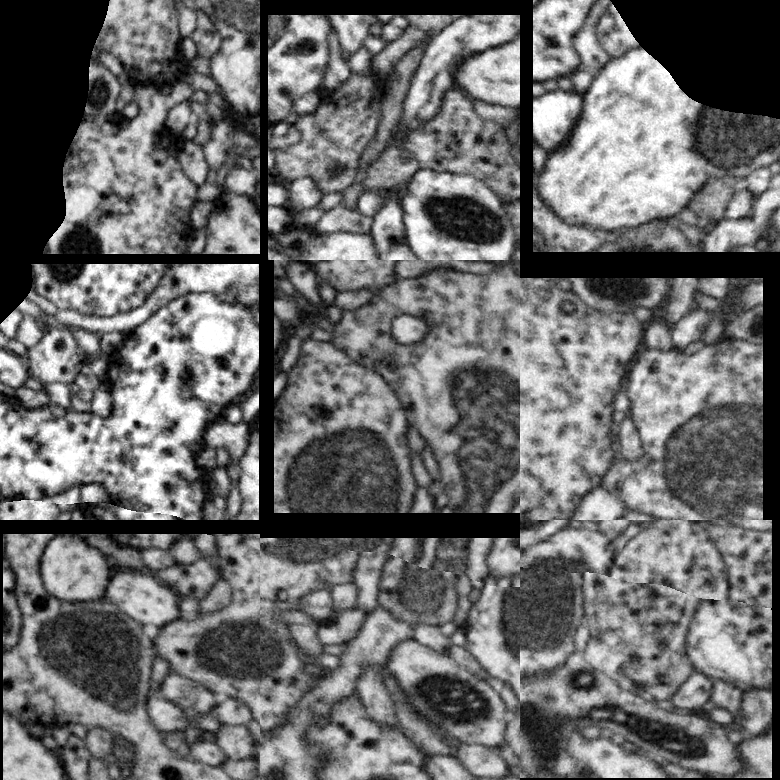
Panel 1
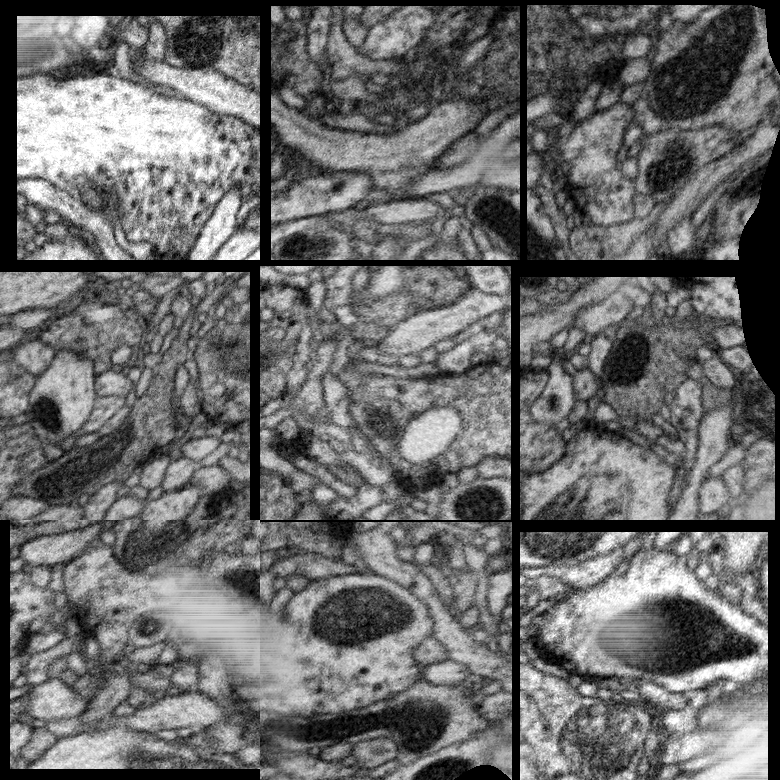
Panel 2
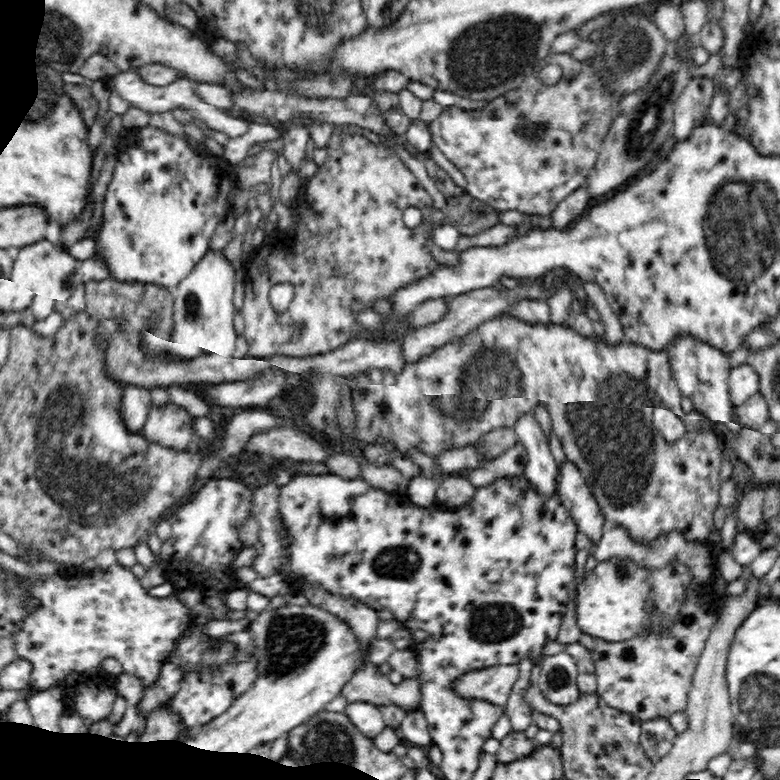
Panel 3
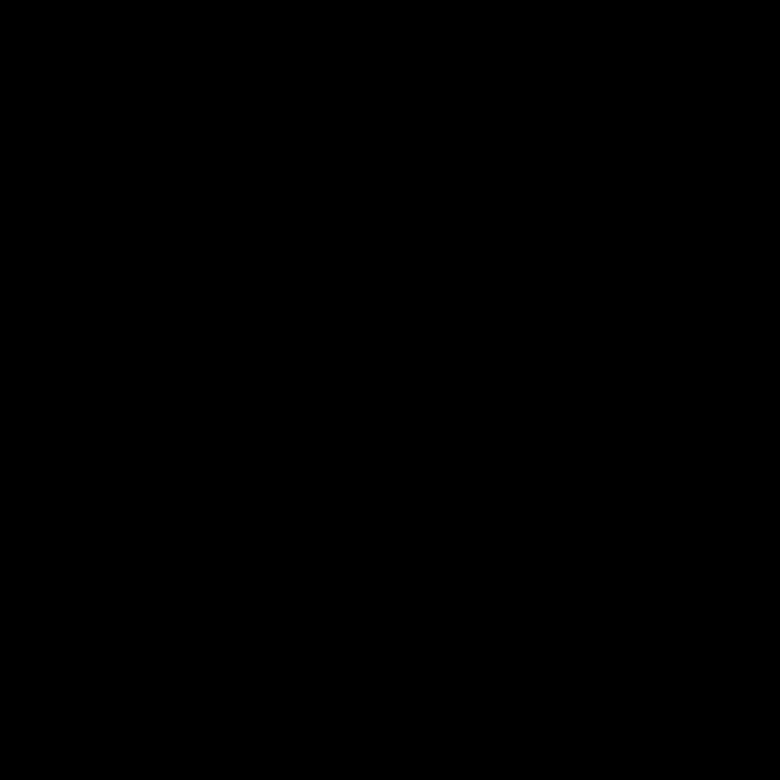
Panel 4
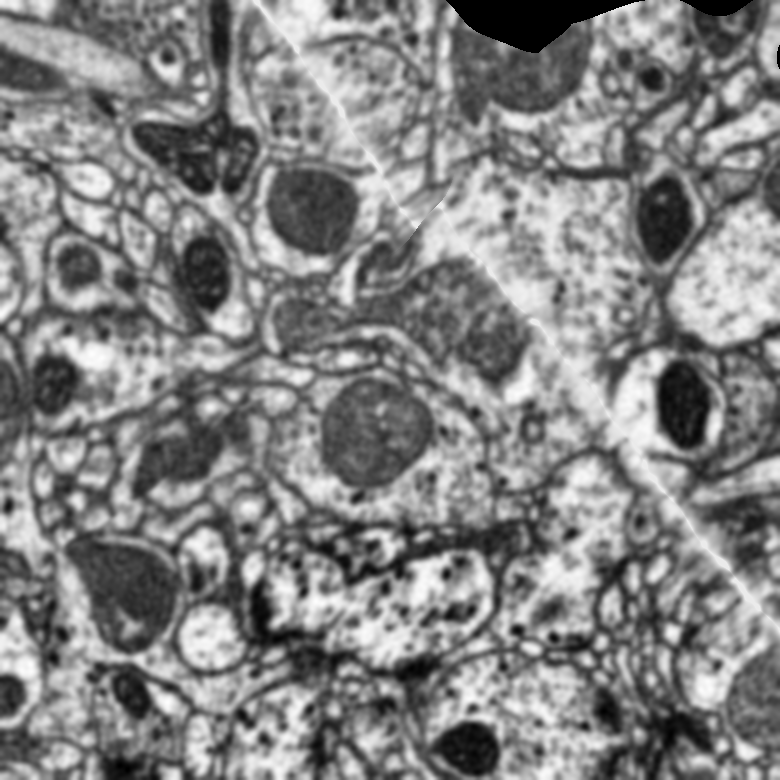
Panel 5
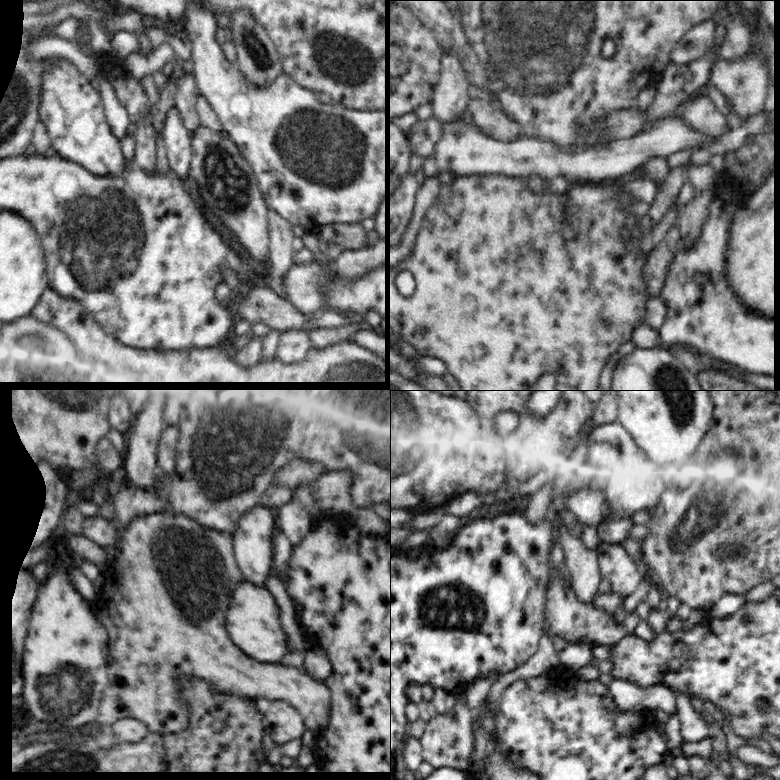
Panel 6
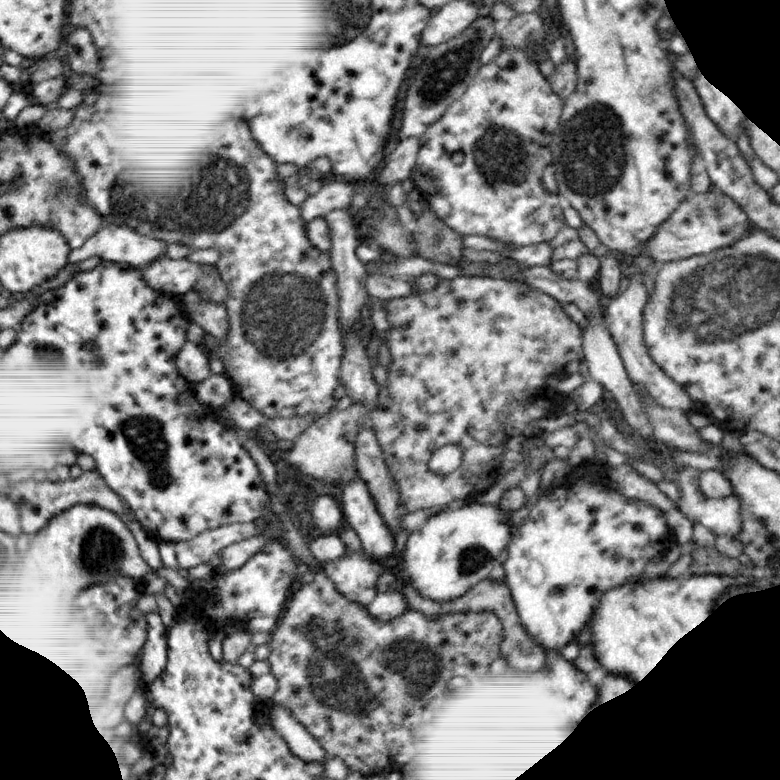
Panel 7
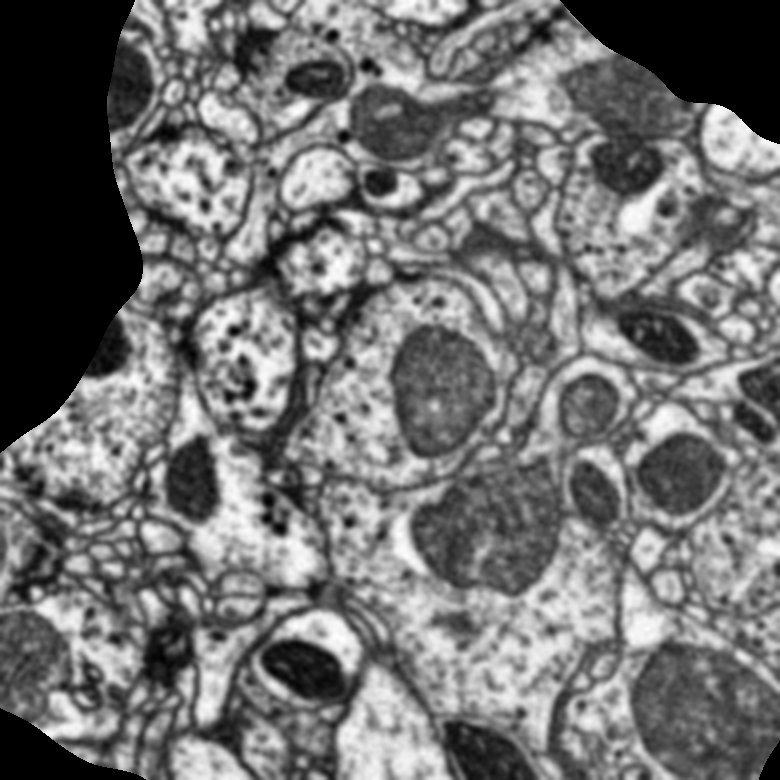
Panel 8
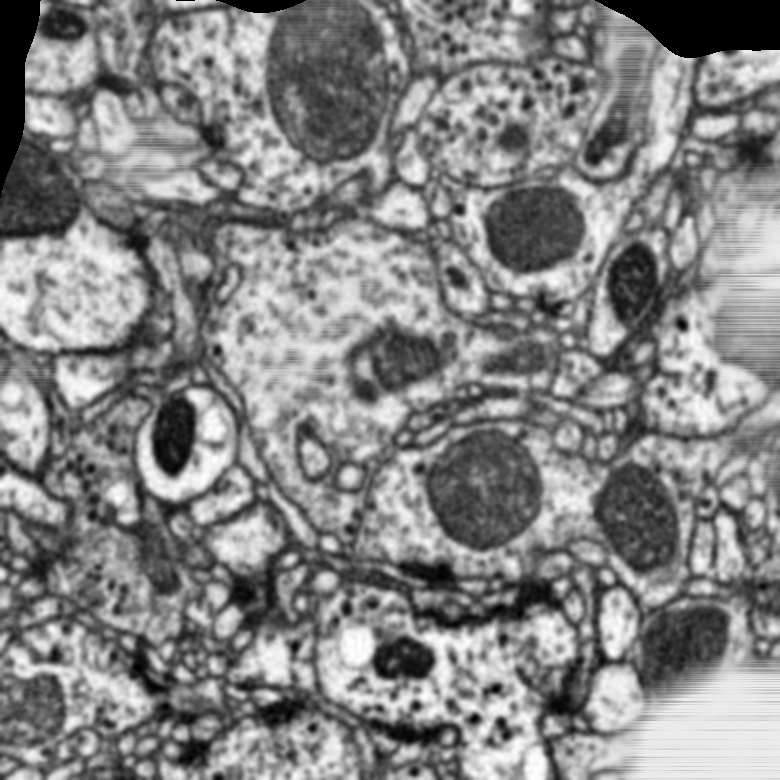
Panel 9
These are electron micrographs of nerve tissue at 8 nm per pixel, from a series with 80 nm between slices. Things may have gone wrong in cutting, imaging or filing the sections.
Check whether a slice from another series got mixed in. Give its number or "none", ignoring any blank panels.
2

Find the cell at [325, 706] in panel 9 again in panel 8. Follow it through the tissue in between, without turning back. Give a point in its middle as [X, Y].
[209, 484]

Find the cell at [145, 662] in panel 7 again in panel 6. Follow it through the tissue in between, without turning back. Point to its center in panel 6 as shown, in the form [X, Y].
[626, 694]

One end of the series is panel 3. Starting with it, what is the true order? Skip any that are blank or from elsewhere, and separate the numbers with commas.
3, 7, 6, 9, 1, 5, 8

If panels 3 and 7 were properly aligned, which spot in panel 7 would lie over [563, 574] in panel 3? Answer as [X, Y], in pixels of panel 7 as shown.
[71, 285]

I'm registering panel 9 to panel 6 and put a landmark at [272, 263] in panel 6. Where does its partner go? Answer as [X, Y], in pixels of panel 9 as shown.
[588, 349]

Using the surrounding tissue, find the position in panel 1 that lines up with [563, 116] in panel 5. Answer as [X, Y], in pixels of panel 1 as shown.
[677, 406]

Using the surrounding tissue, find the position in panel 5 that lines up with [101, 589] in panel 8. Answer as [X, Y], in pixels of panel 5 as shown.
[681, 655]

